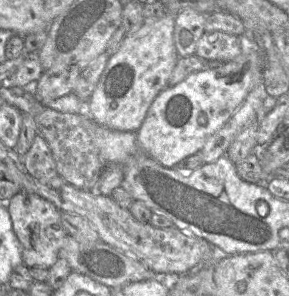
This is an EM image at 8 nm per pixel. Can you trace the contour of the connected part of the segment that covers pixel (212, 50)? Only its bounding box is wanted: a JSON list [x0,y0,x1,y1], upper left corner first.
[195,31,243,62]

